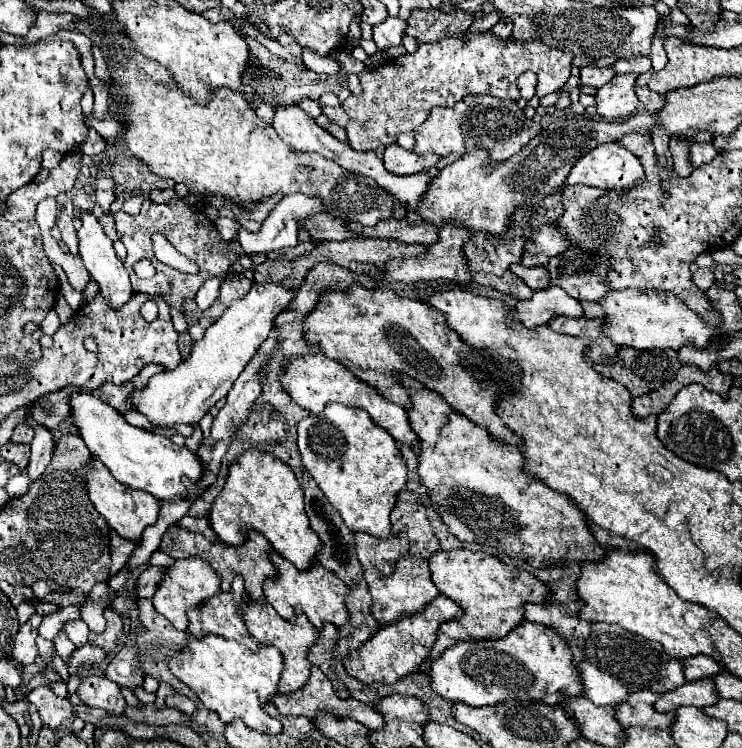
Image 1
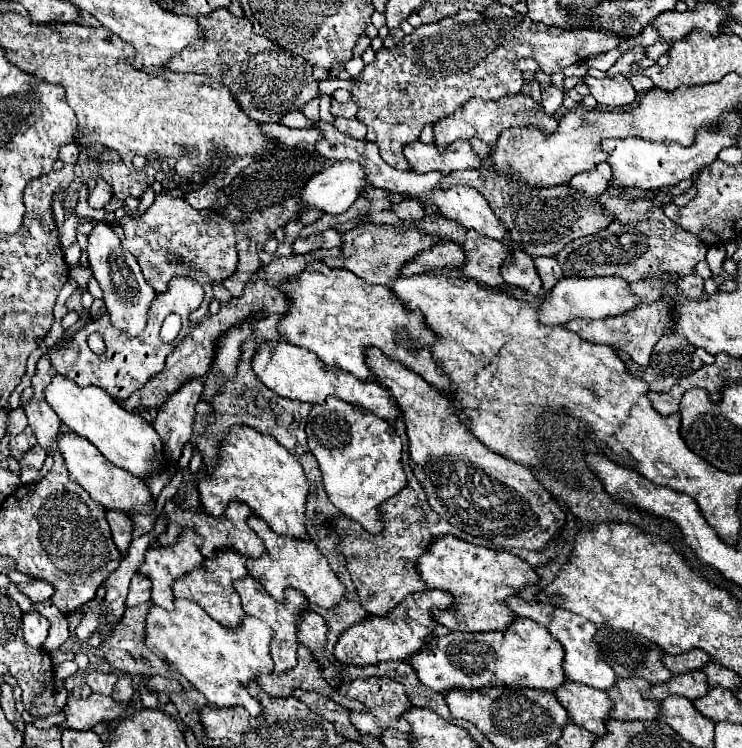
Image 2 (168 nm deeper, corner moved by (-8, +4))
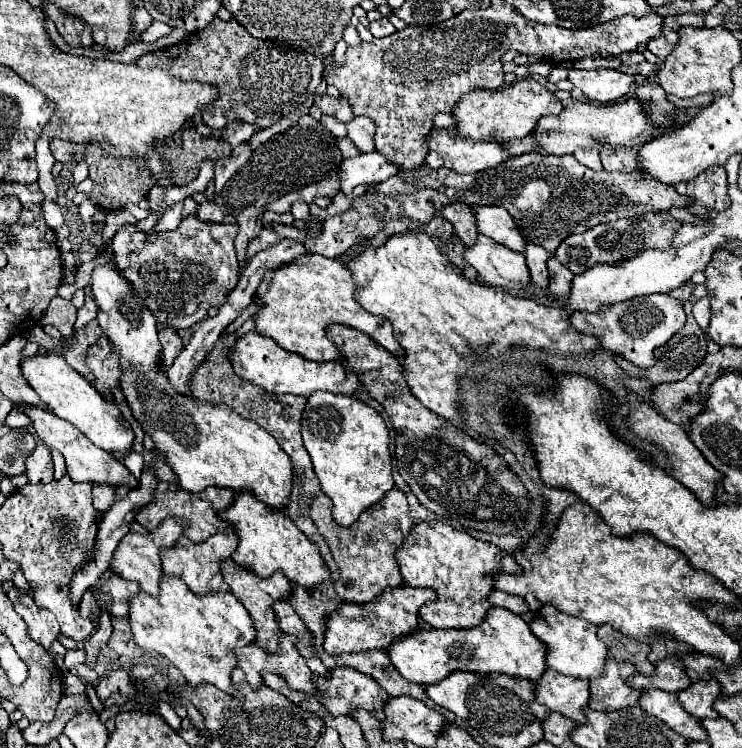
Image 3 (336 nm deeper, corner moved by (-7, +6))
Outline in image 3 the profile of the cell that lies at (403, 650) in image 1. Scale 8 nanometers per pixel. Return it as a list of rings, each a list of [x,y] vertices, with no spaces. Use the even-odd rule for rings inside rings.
[[[393,588],[385,590],[377,602],[367,604],[343,604],[341,610],[327,618],[325,632],[325,652],[329,656],[365,652],[365,650],[387,650],[391,642],[403,638],[405,634],[415,634],[419,630],[419,608],[427,602],[435,602],[437,594],[429,588]]]

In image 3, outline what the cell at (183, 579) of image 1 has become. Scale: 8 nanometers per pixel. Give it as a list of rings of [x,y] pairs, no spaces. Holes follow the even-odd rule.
[[[165,518],[159,528],[155,532],[149,532],[149,534],[135,534],[135,532],[129,532],[117,546],[115,554],[113,554],[113,560],[111,560],[111,566],[113,570],[123,576],[125,580],[135,580],[141,584],[141,590],[151,594],[151,596],[157,596],[159,594],[159,580],[161,580],[161,550],[167,550],[167,548],[175,548],[177,544],[177,538],[183,536],[183,528],[187,528],[187,520],[183,518]]]

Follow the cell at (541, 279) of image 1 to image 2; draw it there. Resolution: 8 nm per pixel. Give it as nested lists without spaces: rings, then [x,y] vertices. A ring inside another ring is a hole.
[[[536,258],[534,262],[536,262],[538,274],[540,274],[540,278],[542,278],[544,290],[550,292],[550,290],[554,288],[554,284],[564,278],[564,274],[562,274],[562,270],[560,270],[556,258]]]

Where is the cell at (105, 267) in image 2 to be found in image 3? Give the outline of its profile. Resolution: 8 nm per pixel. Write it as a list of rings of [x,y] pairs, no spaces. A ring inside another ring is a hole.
[[[115,260],[97,264],[91,274],[93,296],[99,306],[99,326],[121,356],[121,388],[135,420],[153,438],[155,448],[165,454],[167,464],[179,478],[179,486],[199,494],[209,486],[251,492],[273,510],[285,510],[293,486],[293,464],[277,440],[257,422],[239,416],[229,406],[213,406],[181,396],[169,384],[165,372],[157,370],[161,344],[157,340],[157,320],[137,296],[131,282],[117,272]]]

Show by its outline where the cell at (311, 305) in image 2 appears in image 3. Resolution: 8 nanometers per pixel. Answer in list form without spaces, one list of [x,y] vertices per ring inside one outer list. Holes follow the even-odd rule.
[[[303,254],[291,264],[283,264],[281,268],[267,274],[255,294],[265,304],[255,316],[257,332],[273,338],[285,350],[297,352],[307,360],[341,360],[341,352],[327,338],[327,328],[333,324],[343,324],[361,330],[397,358],[403,356],[403,348],[399,348],[399,342],[393,338],[391,322],[383,320],[383,316],[371,316],[371,312],[367,312],[359,304],[359,300],[355,300],[355,282],[351,280],[351,272],[347,272],[347,266],[339,260],[325,258],[319,254]]]

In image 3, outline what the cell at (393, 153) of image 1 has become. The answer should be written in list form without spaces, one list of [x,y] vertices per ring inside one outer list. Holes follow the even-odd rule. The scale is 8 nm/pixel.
[[[433,128],[427,138],[427,146],[429,154],[425,162],[433,170],[449,168],[457,174],[469,174],[493,168],[507,160],[499,142],[471,142],[461,138],[455,130]]]

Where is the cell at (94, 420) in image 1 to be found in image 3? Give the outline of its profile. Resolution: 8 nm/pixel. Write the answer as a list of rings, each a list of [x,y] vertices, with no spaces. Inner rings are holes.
[[[45,354],[45,356],[33,356],[23,360],[21,364],[21,372],[25,376],[25,380],[33,386],[33,390],[41,396],[41,400],[49,406],[49,410],[71,422],[75,428],[79,428],[95,446],[99,446],[101,450],[109,452],[109,454],[129,454],[133,450],[135,444],[135,432],[131,430],[131,426],[127,424],[127,420],[121,416],[121,410],[105,400],[79,372],[75,372],[71,366],[67,366],[67,362],[59,356],[53,354]]]

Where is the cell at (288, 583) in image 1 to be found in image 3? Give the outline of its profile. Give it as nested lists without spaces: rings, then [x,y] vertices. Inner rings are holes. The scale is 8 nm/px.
[[[239,492],[233,508],[223,512],[221,516],[235,526],[235,532],[239,536],[239,548],[233,554],[233,560],[239,566],[249,568],[249,572],[255,572],[259,578],[271,578],[279,570],[291,582],[307,590],[313,590],[317,584],[329,580],[331,572],[323,564],[319,550],[303,532],[299,532],[299,528],[295,528],[295,524],[285,512],[271,510],[267,504],[259,502],[249,492]]]

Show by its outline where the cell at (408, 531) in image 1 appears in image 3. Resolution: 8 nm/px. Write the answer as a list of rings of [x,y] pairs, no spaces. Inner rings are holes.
[[[393,488],[391,492],[387,492],[383,500],[367,508],[359,516],[359,520],[349,528],[339,526],[333,520],[331,500],[327,500],[325,494],[315,496],[311,504],[311,518],[317,530],[325,536],[331,548],[331,554],[341,570],[341,578],[335,582],[335,590],[345,602],[353,602],[353,604],[375,602],[387,588],[403,586],[403,576],[395,560],[395,550],[401,546],[405,536],[415,526],[415,522],[409,516],[409,504],[407,504],[407,496],[403,490]]]

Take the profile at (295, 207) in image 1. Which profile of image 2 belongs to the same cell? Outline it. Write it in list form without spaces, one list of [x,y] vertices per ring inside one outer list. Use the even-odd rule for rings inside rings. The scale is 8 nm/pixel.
[[[340,160],[334,166],[320,172],[302,190],[304,208],[318,208],[328,214],[344,214],[360,196],[368,176],[360,162]]]

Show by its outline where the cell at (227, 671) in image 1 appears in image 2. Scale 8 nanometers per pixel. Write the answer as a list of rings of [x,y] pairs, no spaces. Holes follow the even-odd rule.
[[[176,600],[174,606],[176,608],[172,612],[160,606],[152,606],[152,610],[148,610],[144,644],[156,656],[170,660],[172,666],[206,696],[208,704],[218,708],[242,706],[250,716],[260,716],[262,706],[246,692],[246,684],[256,680],[256,676],[270,674],[274,670],[268,654],[268,642],[272,640],[268,624],[254,616],[244,616],[236,628],[224,628],[196,606],[196,602]]]

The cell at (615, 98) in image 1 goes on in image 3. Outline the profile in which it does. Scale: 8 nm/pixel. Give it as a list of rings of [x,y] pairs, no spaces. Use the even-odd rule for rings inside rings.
[[[571,70],[569,80],[579,88],[589,100],[599,104],[613,104],[623,98],[631,84],[635,82],[633,76],[617,72],[617,70]]]

